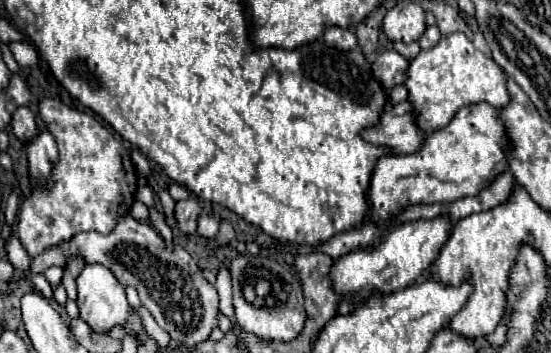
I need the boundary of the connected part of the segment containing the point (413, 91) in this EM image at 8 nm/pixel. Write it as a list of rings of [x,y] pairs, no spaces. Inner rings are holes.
[[[464,33],[442,37],[434,49],[420,51],[414,59],[410,59],[404,87],[408,89],[408,101],[414,107],[414,123],[422,133],[446,127],[460,107],[482,101],[494,107],[510,103],[504,71],[488,55],[478,51]]]

